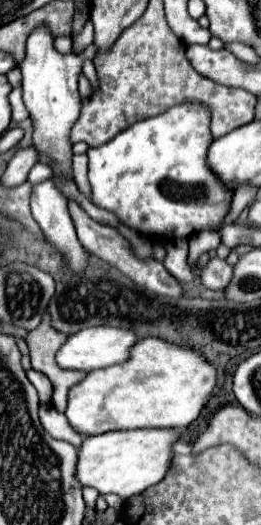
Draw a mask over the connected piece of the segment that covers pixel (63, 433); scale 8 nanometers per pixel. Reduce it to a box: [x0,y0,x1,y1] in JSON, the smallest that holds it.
[39,405,83,449]

